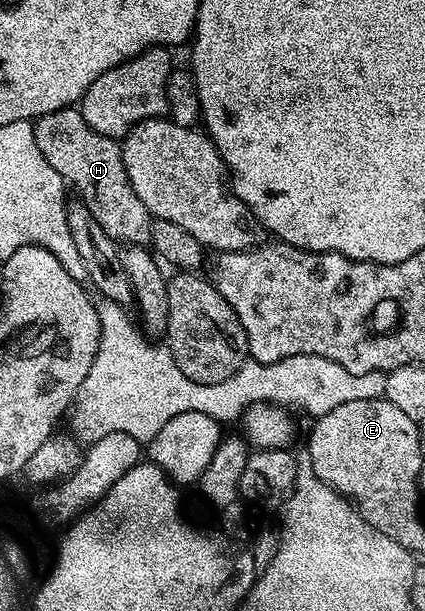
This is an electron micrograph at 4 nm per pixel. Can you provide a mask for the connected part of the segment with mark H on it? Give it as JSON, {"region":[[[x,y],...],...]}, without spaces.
{"region":[[[79,107],[59,108],[50,114],[39,117],[35,121],[38,150],[42,150],[42,158],[58,170],[65,185],[76,187],[79,199],[90,210],[94,222],[106,230],[111,240],[121,245],[147,245],[152,239],[153,217],[142,206],[142,198],[134,194],[134,186],[130,186],[130,178],[126,174],[126,166],[122,158],[122,147],[113,137],[98,134],[98,130],[90,130],[86,126],[86,118],[82,118]]]}

